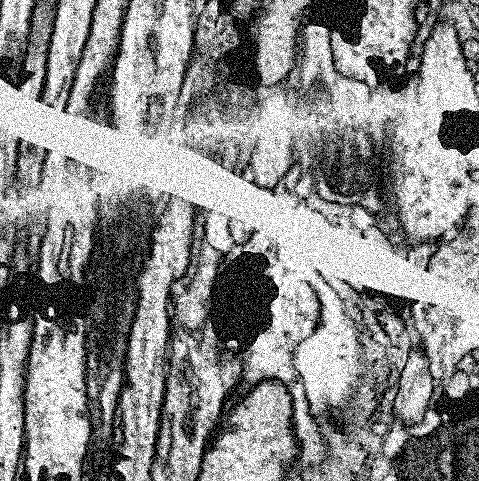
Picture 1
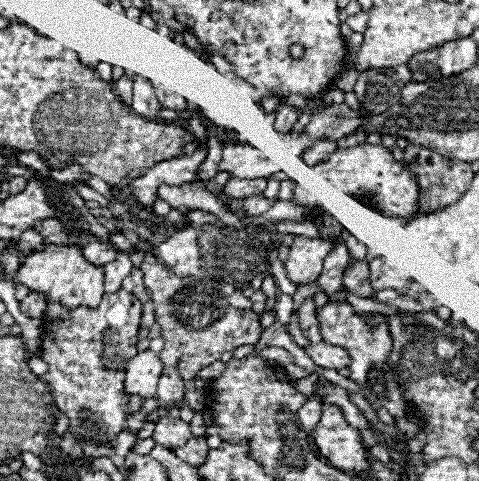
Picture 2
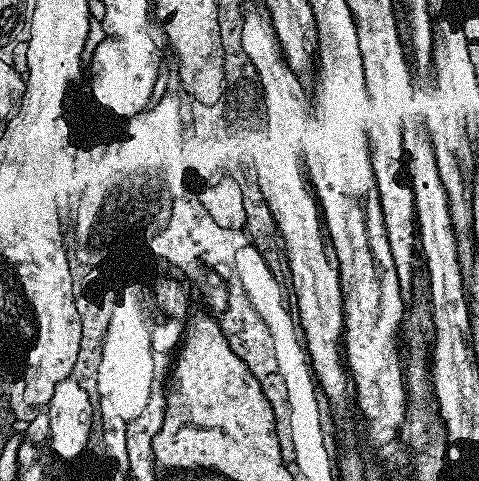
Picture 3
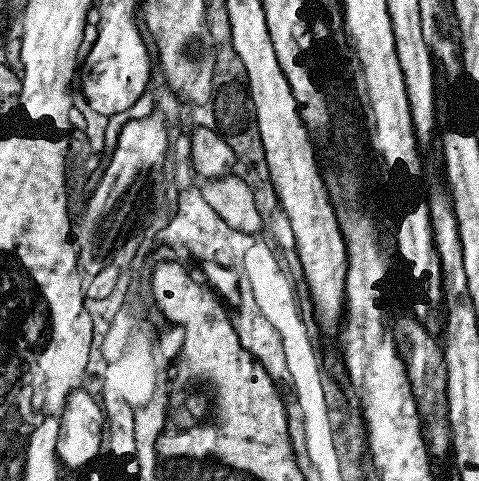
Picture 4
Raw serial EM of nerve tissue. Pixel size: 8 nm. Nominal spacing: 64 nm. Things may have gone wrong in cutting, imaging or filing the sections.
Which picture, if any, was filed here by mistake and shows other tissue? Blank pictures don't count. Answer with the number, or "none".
2

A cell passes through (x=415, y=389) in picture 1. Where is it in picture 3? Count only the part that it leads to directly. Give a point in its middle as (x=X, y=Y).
(x=70, y=414)

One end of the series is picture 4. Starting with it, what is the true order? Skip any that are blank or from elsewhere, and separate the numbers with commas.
4, 3, 1

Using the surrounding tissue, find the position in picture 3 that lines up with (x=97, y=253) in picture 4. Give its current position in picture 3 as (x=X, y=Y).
(x=88, y=254)

